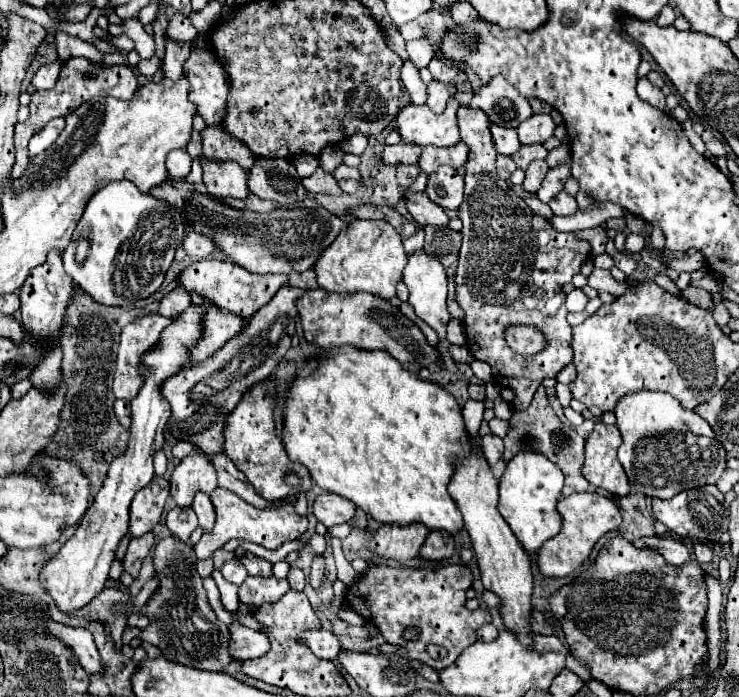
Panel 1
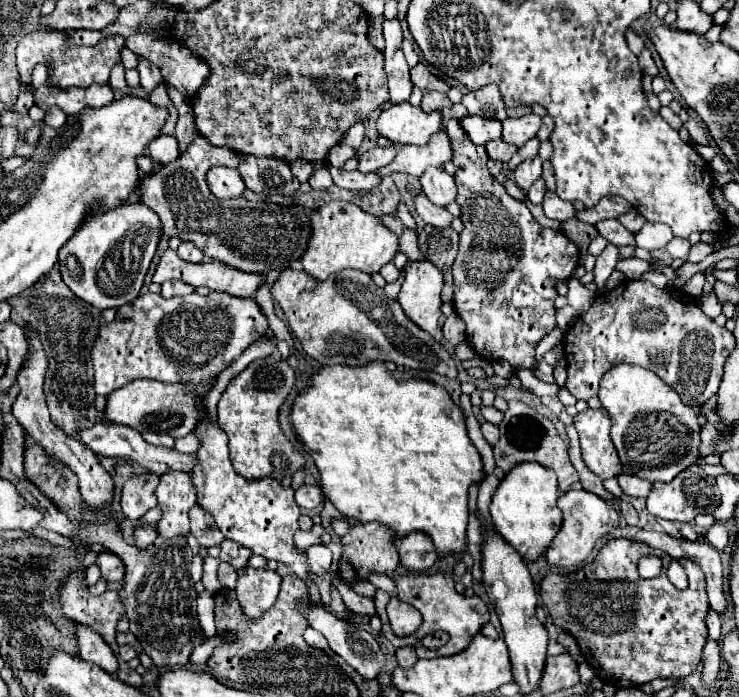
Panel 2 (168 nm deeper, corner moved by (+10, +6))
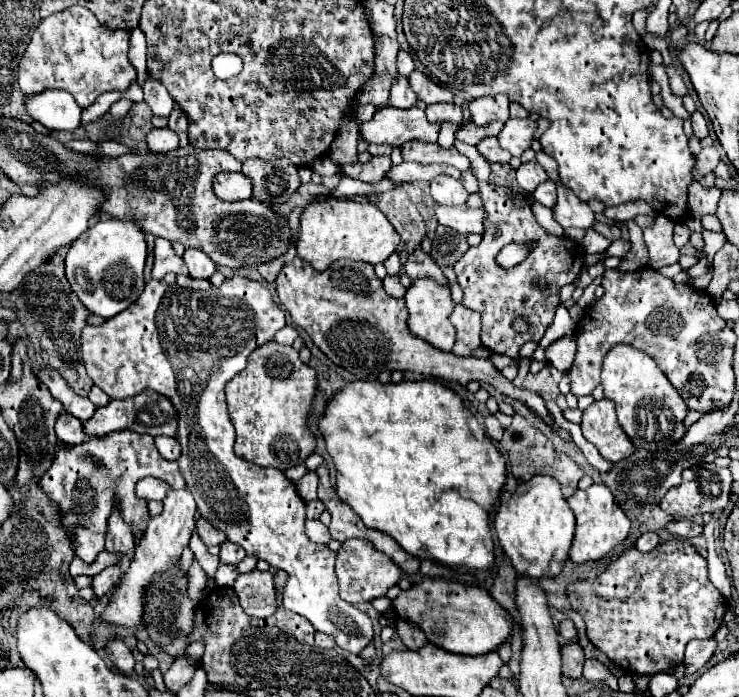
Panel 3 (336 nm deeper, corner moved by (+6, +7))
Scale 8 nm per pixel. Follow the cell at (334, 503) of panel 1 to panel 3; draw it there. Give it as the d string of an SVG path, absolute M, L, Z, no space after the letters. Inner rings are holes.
M307 472L295 486L297 486L299 496L301 496L305 502L315 500L315 498L317 498L317 486L319 486L317 472Z

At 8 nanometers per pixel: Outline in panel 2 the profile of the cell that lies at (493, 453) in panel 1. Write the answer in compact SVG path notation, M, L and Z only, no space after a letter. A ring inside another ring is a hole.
M481 423L481 433L483 433L483 437L485 437L485 441L489 443L489 445L495 445L497 443L497 439L499 439L499 429L495 427L495 425L491 425L491 423Z

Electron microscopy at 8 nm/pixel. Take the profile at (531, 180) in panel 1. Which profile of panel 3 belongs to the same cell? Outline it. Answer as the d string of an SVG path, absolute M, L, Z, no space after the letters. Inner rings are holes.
M525 162L517 168L517 182L521 186L521 190L525 194L533 194L533 190L541 184L541 182L547 182L549 176L547 172L543 170L543 166L539 162Z

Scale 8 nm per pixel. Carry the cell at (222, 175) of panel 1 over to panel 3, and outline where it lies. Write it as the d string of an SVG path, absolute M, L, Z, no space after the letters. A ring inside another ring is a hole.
M219 172L213 178L213 190L217 198L225 202L239 202L249 200L253 194L253 186L249 178L241 172Z

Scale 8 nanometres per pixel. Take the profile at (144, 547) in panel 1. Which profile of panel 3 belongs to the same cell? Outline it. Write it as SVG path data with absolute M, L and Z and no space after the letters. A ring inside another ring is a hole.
M117 564L115 566L107 566L101 574L93 576L91 590L95 592L97 598L101 598L101 596L109 594L115 588L115 584L119 582L119 578L121 578L121 568Z

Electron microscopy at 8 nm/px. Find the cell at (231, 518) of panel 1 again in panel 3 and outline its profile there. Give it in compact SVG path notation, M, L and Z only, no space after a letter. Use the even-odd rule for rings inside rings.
M231 276L225 278L221 288L209 288L205 292L149 280L141 298L133 302L129 310L105 320L101 326L85 326L79 348L87 374L109 398L133 398L137 392L151 388L173 402L179 418L175 440L183 450L177 464L197 502L197 510L201 514L235 514L235 542L247 552L247 556L257 556L257 560L265 560L271 568L287 572L283 606L307 618L315 630L333 636L341 648L359 654L373 640L371 618L353 604L341 600L333 568L337 552L329 550L325 544L315 544L305 536L305 502L297 494L295 484L287 480L281 470L257 466L237 458L233 452L235 428L227 412L223 388L245 368L249 354L273 340L275 332L283 326L285 312L275 304L271 292L257 280Z

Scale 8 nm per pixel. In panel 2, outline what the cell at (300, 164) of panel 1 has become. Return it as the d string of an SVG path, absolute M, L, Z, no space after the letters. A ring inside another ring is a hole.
M297 159L297 163L291 163L291 171L293 171L293 175L303 183L303 181L307 181L309 175L315 171L315 165L309 163L309 161L305 161L305 159Z

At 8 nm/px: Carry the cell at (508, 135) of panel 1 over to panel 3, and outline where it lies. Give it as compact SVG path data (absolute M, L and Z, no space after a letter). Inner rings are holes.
M467 122L465 126L461 126L457 130L457 140L459 142L465 142L465 144L477 144L481 142L483 138L489 138L489 136L497 136L501 132L503 124L501 122L491 122L487 126L477 126L473 122Z

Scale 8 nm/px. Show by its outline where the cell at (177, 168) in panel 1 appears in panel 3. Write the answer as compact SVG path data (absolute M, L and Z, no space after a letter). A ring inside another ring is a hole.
M153 128L147 134L147 146L151 152L171 152L179 146L179 138L169 128Z

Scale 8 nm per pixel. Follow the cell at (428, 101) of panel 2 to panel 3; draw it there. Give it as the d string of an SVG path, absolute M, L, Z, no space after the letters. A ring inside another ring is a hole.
M431 104L427 106L427 120L429 122L451 122L451 124L461 124L463 122L463 112L455 104Z

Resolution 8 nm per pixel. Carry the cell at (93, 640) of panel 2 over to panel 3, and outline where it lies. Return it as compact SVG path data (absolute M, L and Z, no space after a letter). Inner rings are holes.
M109 640L107 644L107 654L109 660L123 672L123 674L133 674L135 670L135 658L131 654L131 650L121 642L121 640Z

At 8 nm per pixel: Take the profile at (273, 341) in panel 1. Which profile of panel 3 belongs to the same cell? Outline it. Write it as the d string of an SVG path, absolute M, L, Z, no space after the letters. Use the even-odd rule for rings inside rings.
M145 390L135 398L125 398L125 400L109 400L107 406L101 406L95 410L93 418L89 418L89 422L85 422L85 430L91 436L105 436L107 432L115 432L115 430L133 430L133 432L141 432L141 434L149 434L149 436L175 436L177 434L177 414L173 404L153 392L153 390Z

